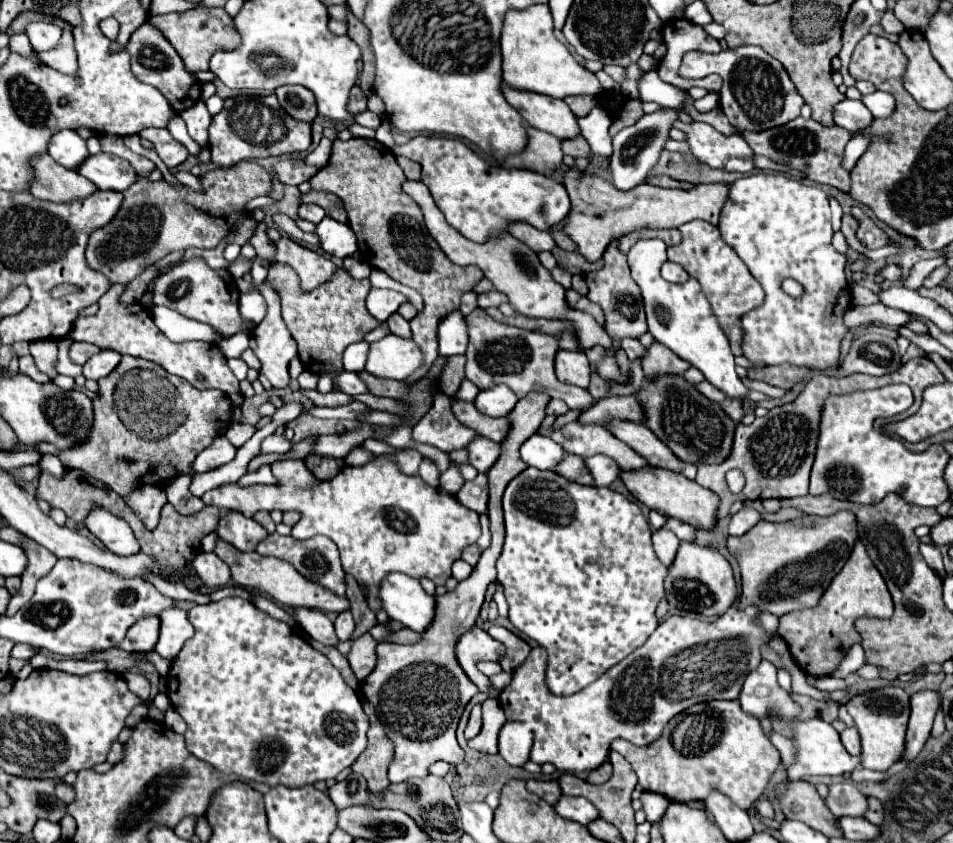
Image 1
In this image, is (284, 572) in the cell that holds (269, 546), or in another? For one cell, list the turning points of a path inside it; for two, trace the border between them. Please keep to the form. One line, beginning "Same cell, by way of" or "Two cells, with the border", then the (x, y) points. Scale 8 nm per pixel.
Two cells, with the border (254, 550), (261, 555), (276, 557), (291, 563), (309, 581), (322, 585), (325, 589), (337, 595), (346, 596)

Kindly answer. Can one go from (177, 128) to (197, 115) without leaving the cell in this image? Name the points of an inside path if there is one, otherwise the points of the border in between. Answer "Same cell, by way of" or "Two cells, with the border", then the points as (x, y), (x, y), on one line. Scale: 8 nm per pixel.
Two cells, with the border (180, 115), (183, 118), (183, 121), (185, 121), (186, 123), (189, 135), (200, 145), (200, 148)

